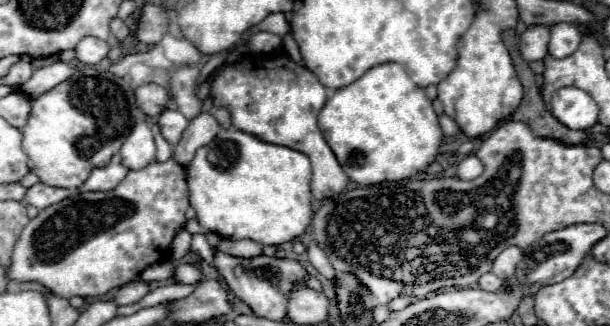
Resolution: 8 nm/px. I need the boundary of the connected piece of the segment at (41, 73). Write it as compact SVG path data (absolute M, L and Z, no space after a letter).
M58 60L58 62L50 64L50 66L38 68L38 70L32 74L32 78L30 78L26 84L20 86L20 90L22 90L24 94L28 94L32 100L36 100L36 98L42 96L44 92L48 92L48 90L52 90L54 86L58 86L60 82L68 80L68 78L72 76L72 72L74 72L74 68L70 68L66 62Z

